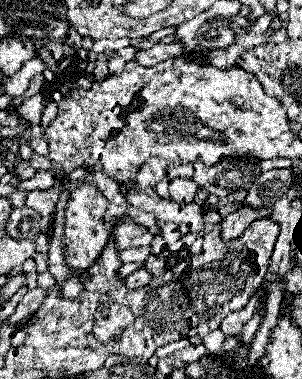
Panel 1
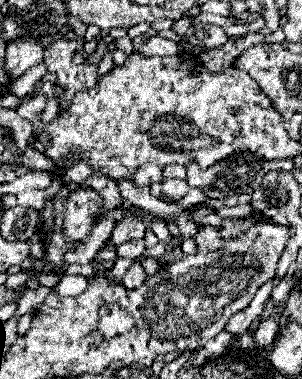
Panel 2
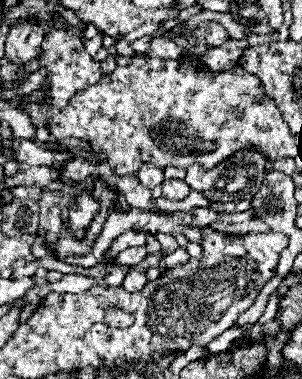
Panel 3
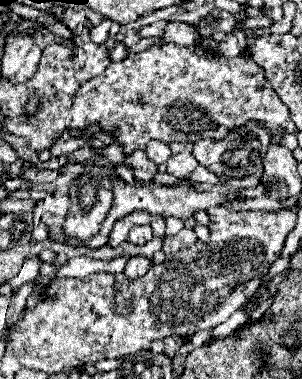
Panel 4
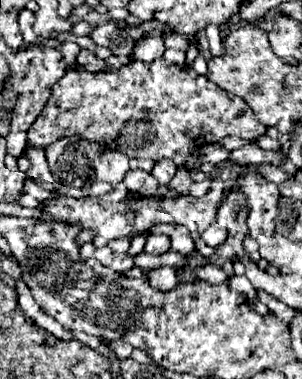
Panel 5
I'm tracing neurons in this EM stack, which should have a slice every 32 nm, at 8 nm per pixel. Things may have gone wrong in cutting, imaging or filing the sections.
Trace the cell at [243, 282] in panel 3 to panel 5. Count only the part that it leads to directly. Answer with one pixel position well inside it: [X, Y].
[205, 332]

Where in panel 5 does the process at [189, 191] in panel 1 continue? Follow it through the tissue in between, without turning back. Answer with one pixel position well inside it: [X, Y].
[141, 182]

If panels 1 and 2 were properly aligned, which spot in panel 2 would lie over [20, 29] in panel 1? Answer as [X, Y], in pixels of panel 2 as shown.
[28, 36]

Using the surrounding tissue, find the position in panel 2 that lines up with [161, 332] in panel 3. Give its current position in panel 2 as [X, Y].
[159, 333]

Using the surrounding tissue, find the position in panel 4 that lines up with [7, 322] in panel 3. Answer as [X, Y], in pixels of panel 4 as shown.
[15, 315]

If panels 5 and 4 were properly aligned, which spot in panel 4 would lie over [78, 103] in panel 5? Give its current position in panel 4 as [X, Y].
[244, 88]

